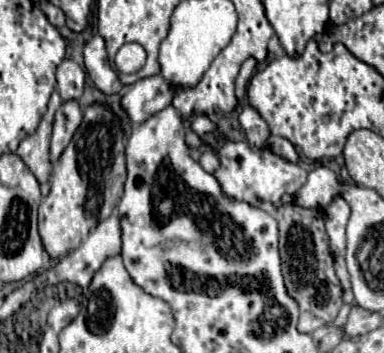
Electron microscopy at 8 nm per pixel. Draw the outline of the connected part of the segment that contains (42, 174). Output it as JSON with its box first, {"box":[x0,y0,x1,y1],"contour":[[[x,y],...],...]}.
{"box":[17,91,63,183],"contour":[[[55,91],[49,101],[49,109],[43,115],[39,127],[35,129],[33,135],[25,137],[17,149],[17,155],[25,161],[25,165],[31,169],[31,173],[37,177],[39,183],[47,181],[49,171],[51,171],[51,161],[49,161],[49,137],[51,137],[51,125],[53,125],[53,115],[61,107],[63,99]]]}

